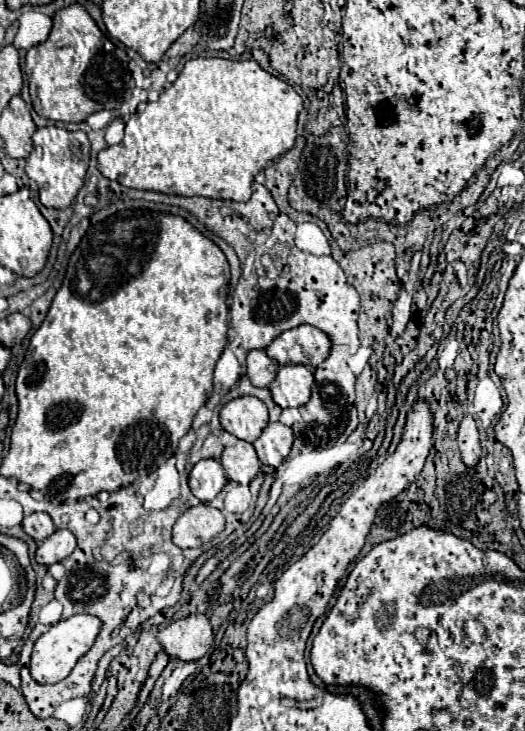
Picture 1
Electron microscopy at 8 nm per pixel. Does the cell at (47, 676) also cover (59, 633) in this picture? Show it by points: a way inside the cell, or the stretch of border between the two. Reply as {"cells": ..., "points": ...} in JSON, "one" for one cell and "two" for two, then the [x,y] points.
{"cells":"one","points":[[57,649]]}

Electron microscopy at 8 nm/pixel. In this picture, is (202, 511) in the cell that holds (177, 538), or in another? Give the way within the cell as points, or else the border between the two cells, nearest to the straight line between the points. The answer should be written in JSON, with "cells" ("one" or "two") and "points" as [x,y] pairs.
{"cells":"one","points":[[196,531]]}

